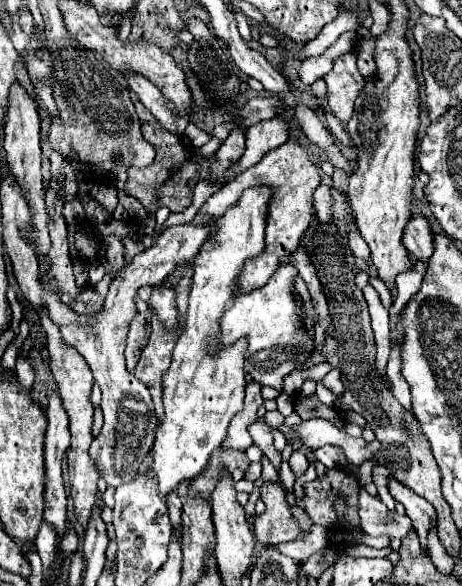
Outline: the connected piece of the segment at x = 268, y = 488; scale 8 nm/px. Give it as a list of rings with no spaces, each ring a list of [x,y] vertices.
[[[268,481],[260,489],[262,501],[266,505],[266,511],[254,521],[254,535],[260,541],[260,545],[276,545],[302,537],[304,531],[292,515],[292,507],[286,499],[284,487]]]

